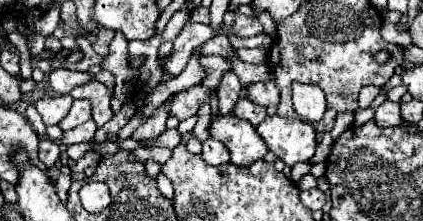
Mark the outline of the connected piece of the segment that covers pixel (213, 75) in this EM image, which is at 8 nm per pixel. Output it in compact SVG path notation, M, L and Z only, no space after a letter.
M202 56L200 66L204 68L204 80L200 84L204 84L206 88L216 88L216 84L220 82L220 72L230 70L230 64L222 56Z

